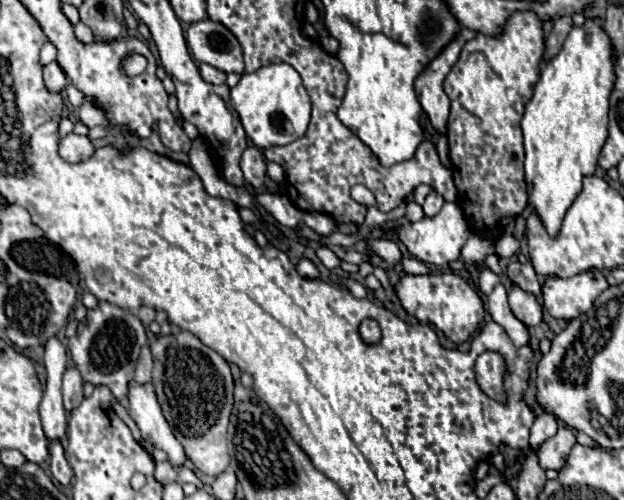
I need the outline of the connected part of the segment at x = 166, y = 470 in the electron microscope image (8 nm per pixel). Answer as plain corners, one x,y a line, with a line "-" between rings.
164,460
164,462
158,462
158,464
156,464
154,476
156,476
158,482
170,484
170,482
174,482
174,480
178,478
178,472
180,472
180,470
182,470
182,466
174,466
172,462

